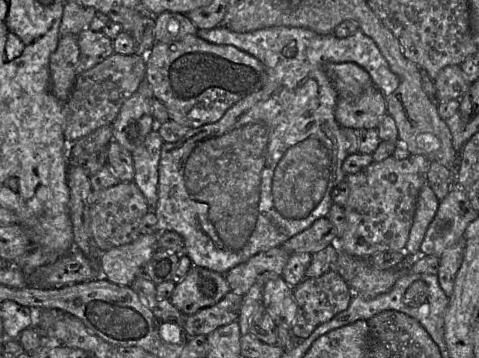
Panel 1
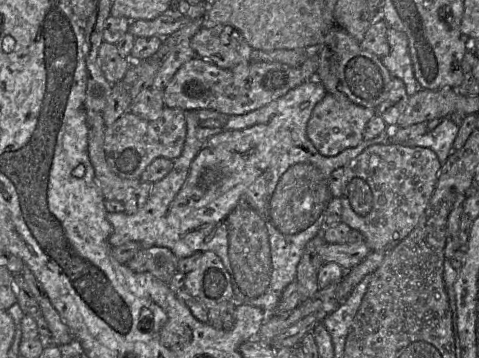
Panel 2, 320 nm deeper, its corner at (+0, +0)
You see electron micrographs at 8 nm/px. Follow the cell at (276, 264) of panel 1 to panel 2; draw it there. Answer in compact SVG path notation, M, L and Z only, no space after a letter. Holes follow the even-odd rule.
M365 241L359 243L329 244L320 248L320 257L324 263L336 263L345 271L357 266L370 253L371 249Z

